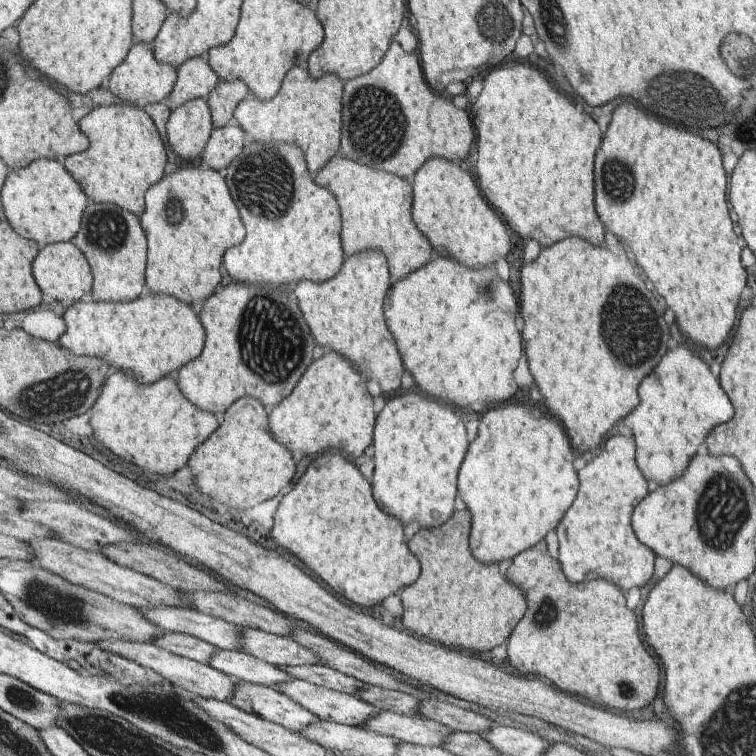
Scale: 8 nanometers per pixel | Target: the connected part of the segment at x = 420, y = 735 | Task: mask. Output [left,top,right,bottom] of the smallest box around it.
[361,711,451,747]

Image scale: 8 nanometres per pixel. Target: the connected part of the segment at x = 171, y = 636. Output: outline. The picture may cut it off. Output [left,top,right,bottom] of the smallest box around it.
[153,631,217,664]

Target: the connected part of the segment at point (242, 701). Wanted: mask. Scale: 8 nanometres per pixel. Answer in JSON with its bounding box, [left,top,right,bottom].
[228,681,318,731]

